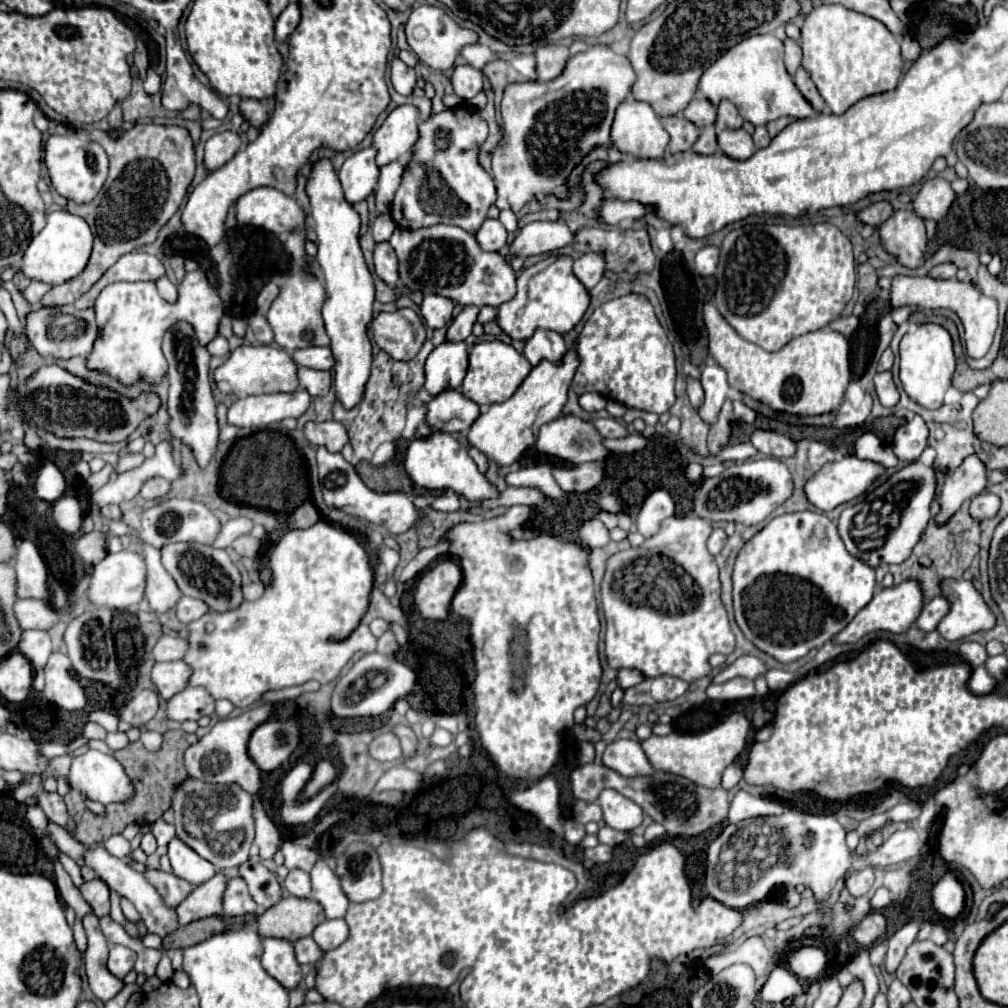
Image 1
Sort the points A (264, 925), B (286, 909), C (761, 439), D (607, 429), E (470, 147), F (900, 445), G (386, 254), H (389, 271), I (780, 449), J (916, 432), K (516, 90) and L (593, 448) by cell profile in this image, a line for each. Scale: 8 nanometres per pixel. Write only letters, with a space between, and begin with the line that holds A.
A B
C I
D
E
F J
G H
K
L

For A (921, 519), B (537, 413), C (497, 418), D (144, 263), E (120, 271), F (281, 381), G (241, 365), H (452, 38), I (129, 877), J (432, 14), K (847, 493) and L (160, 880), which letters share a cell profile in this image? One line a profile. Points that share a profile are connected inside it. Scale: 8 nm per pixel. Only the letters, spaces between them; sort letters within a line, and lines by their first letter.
A
B C
D E
F G
H J
I
K
L

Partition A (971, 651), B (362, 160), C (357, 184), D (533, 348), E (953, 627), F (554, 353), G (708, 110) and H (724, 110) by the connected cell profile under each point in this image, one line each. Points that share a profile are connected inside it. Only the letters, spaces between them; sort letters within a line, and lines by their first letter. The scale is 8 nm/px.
A
B C
D F
E
G
H

